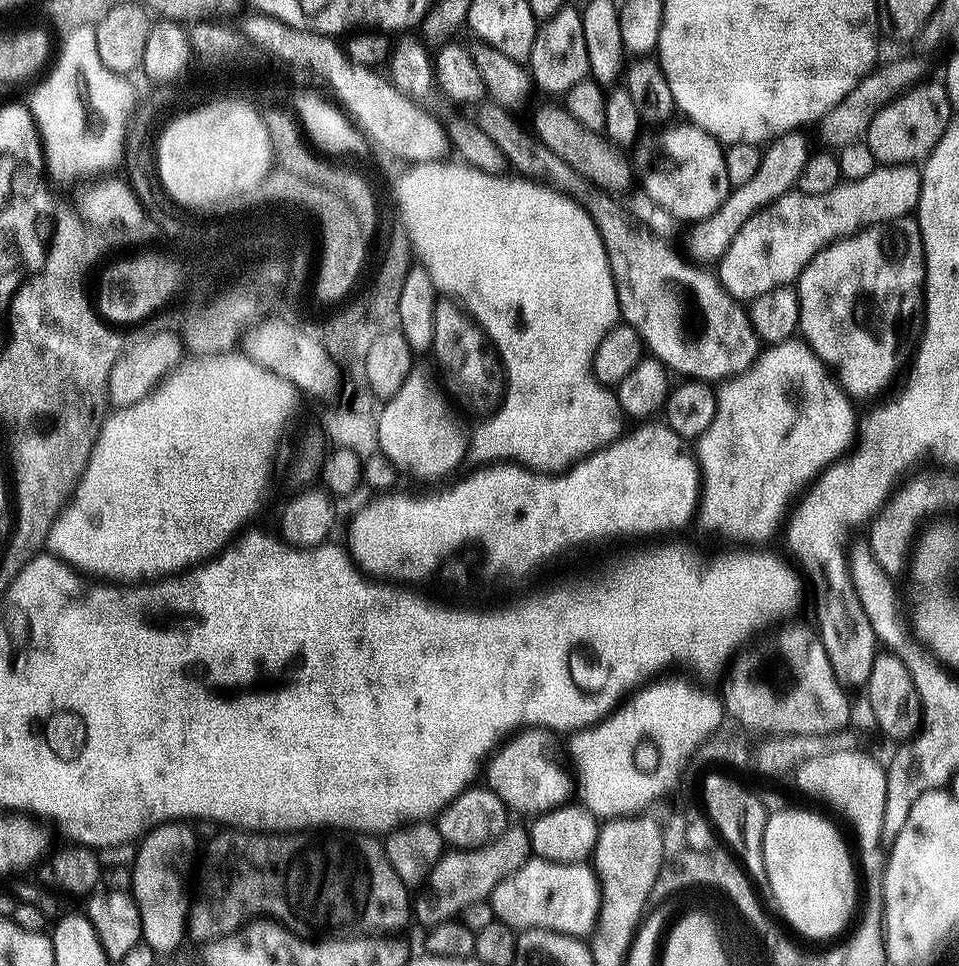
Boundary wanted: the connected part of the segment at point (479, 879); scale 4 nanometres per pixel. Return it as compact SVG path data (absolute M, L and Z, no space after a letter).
M510 826L502 835L481 848L445 851L428 876L423 889L424 897L418 900L418 916L421 916L428 926L459 917L460 909L470 906L470 902L488 900L494 886L498 886L502 878L514 874L514 870L524 865L532 855L529 829L516 826Z

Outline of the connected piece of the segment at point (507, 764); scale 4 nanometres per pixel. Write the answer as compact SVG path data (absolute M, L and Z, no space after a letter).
M545 729L521 730L506 740L487 761L487 787L496 792L502 803L513 813L525 812L528 818L535 818L542 812L552 812L555 808L563 808L573 799L573 773L567 763L564 765L548 749L548 739L550 736Z

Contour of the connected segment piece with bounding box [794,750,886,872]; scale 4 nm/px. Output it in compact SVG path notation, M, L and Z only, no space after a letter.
M863 750L826 754L813 758L794 773L796 784L808 796L829 804L840 816L848 819L850 827L856 831L856 844L864 859L864 868L876 872L885 867L886 852L882 847L882 814L886 810L886 768Z

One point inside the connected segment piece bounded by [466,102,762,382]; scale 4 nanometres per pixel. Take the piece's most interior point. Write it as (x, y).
(692, 325)

